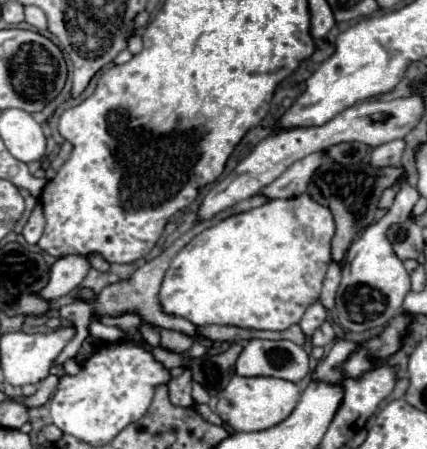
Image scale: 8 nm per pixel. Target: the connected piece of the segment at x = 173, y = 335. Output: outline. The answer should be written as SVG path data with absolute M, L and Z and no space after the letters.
M158 329L158 331L162 335L162 347L168 349L168 351L172 351L172 353L186 353L192 347L192 343L194 343L192 337L186 337L182 333L162 331L162 329Z

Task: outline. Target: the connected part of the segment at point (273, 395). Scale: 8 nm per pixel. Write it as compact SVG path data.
M234 375L226 389L210 399L210 409L234 431L264 431L284 421L296 407L300 397L292 381L278 377L240 377Z

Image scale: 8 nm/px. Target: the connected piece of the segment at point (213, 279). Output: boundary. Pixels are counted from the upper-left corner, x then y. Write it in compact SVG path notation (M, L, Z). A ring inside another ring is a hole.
M298 195L292 199L272 199L270 205L228 217L214 227L196 235L174 259L170 273L160 287L160 305L164 313L178 315L194 323L206 325L236 325L248 329L284 331L302 319L302 313L314 303L322 289L322 279L330 265L330 241L334 235L334 219L330 211L310 197Z

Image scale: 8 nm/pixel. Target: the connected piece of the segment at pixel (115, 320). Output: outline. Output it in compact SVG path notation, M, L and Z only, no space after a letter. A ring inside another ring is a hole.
M122 315L122 317L102 317L100 319L104 325L114 325L126 333L132 333L138 329L140 325L140 317L138 315Z

